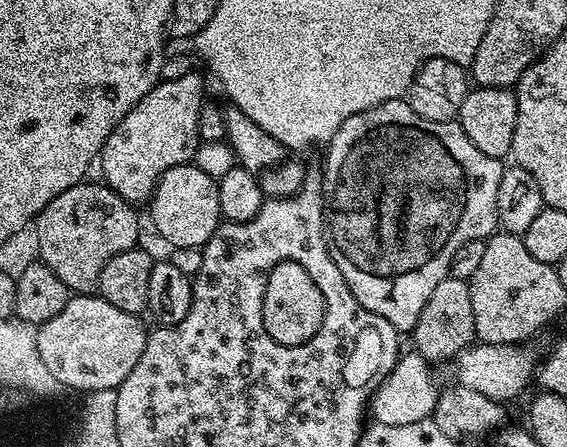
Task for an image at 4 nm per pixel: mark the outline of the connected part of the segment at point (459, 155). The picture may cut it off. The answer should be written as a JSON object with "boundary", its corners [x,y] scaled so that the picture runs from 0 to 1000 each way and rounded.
{"boundary":[[[702,221],[684,226],[674,235],[654,239],[647,248],[640,248],[633,257],[619,257],[619,266],[612,266],[605,277],[587,295],[586,306],[577,318],[580,336],[573,342],[573,378],[570,376],[570,403],[566,425],[573,430],[573,550],[584,570],[584,579],[591,588],[591,597],[598,597],[598,606],[605,615],[608,631],[616,635],[616,647],[626,660],[626,669],[642,691],[654,696],[661,705],[668,705],[675,714],[683,714],[683,723],[690,723],[690,732],[700,736],[702,747],[727,747],[732,723],[739,723],[739,705],[746,705],[746,687],[753,687],[753,669],[760,669],[760,660],[767,653],[767,642],[774,642],[774,633],[781,633],[781,624],[792,617],[792,600],[795,597],[795,579],[802,570],[802,562],[810,562],[817,553],[817,544],[831,544],[832,539],[855,539],[878,510],[877,499],[877,438],[880,436],[880,400],[887,385],[887,369],[878,353],[866,347],[852,347],[852,338],[845,338],[845,329],[838,329],[838,320],[831,320],[831,311],[824,311],[824,302],[817,293],[817,284],[804,271],[755,271],[739,257],[732,257],[732,248],[725,248],[720,224]]]}

